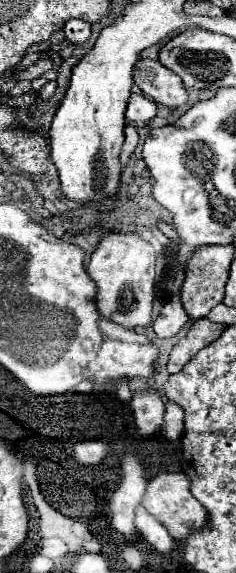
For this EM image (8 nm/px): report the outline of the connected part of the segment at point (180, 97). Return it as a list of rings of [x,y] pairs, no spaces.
[[[140,59],[134,67],[134,83],[158,105],[180,107],[188,101],[188,91],[184,89],[182,79],[160,61]]]

